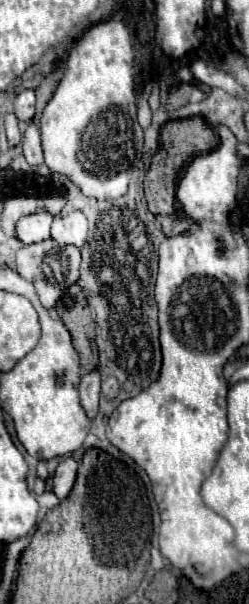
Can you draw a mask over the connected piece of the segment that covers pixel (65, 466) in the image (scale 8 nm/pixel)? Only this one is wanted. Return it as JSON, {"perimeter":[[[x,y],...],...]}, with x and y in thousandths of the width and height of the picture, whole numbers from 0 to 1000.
{"perimeter":[[[269,757],[229,770],[229,780],[213,786],[213,816],[237,826],[261,826],[277,820],[277,813],[293,810],[293,800],[309,790],[309,773],[317,770],[293,757]]]}

